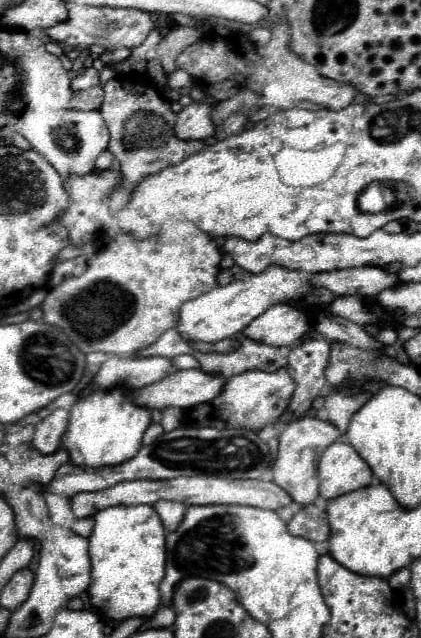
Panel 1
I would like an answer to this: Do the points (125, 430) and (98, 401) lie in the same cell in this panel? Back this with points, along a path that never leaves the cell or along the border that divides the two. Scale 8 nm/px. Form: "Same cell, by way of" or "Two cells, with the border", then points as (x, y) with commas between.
Same cell, by way of (118, 425), (103, 411)

